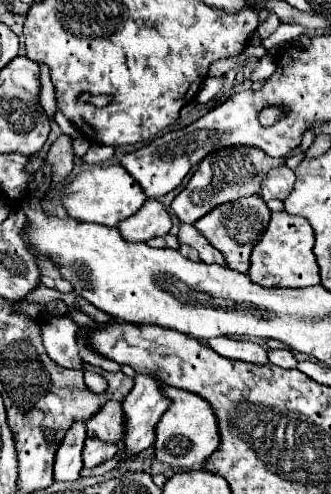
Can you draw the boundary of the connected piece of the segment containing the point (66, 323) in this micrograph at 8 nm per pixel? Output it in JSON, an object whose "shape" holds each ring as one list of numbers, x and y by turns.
{"shape":[[53,317,41,323,43,345,53,361,63,367,79,367,81,357,77,353,77,331,79,325,69,317]]}

